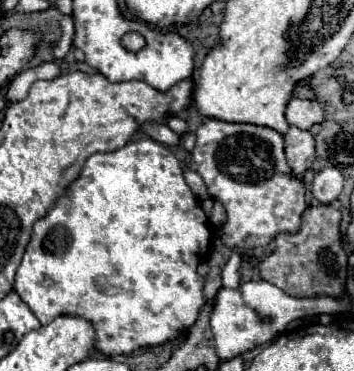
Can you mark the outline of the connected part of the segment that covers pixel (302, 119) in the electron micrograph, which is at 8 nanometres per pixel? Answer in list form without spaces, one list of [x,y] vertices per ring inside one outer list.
[[[291,99],[285,117],[289,125],[295,125],[299,129],[311,129],[315,123],[321,123],[325,119],[325,111],[319,105],[319,101],[305,101],[305,99]]]

